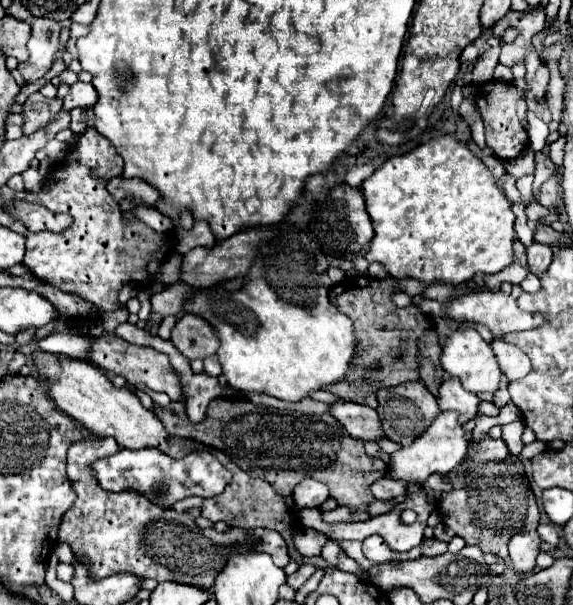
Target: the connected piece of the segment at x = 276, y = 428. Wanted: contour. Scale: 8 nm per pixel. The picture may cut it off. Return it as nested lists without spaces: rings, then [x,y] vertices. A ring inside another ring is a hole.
[[[215,398],[209,408],[207,408],[207,416],[203,422],[195,424],[187,418],[185,414],[185,402],[171,402],[169,406],[161,408],[155,404],[153,408],[155,416],[163,422],[165,430],[171,436],[179,436],[179,438],[189,438],[195,442],[201,442],[205,446],[217,448],[221,452],[225,452],[233,464],[237,464],[241,470],[245,470],[249,476],[267,480],[275,492],[279,492],[281,496],[291,496],[293,488],[301,482],[301,478],[315,478],[323,484],[327,484],[329,488],[329,496],[337,502],[337,506],[345,506],[351,510],[353,518],[357,522],[363,522],[369,518],[367,514],[367,504],[373,500],[369,486],[373,482],[377,482],[379,478],[385,476],[387,464],[379,458],[373,458],[365,452],[363,442],[351,438],[345,428],[329,414],[299,414],[293,410],[277,410],[277,408],[267,408],[261,404],[253,404],[251,400],[231,400],[231,398]]]

